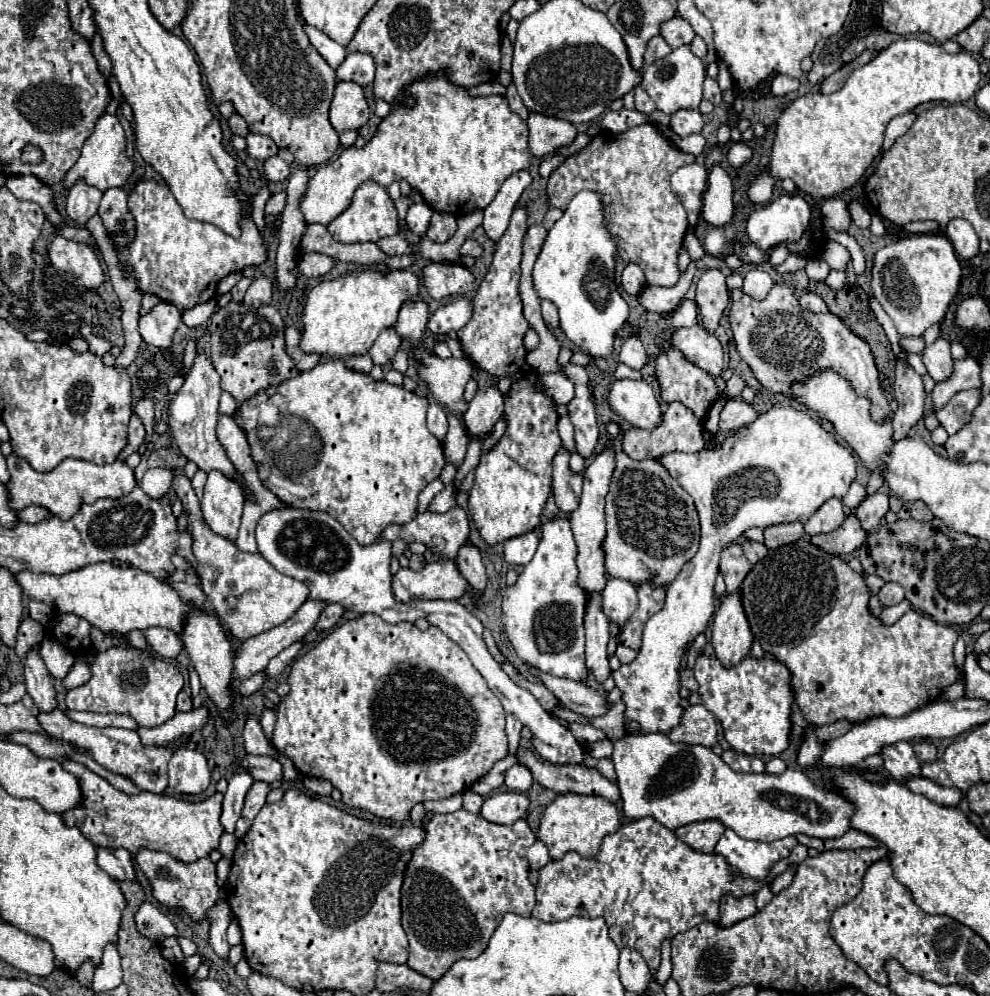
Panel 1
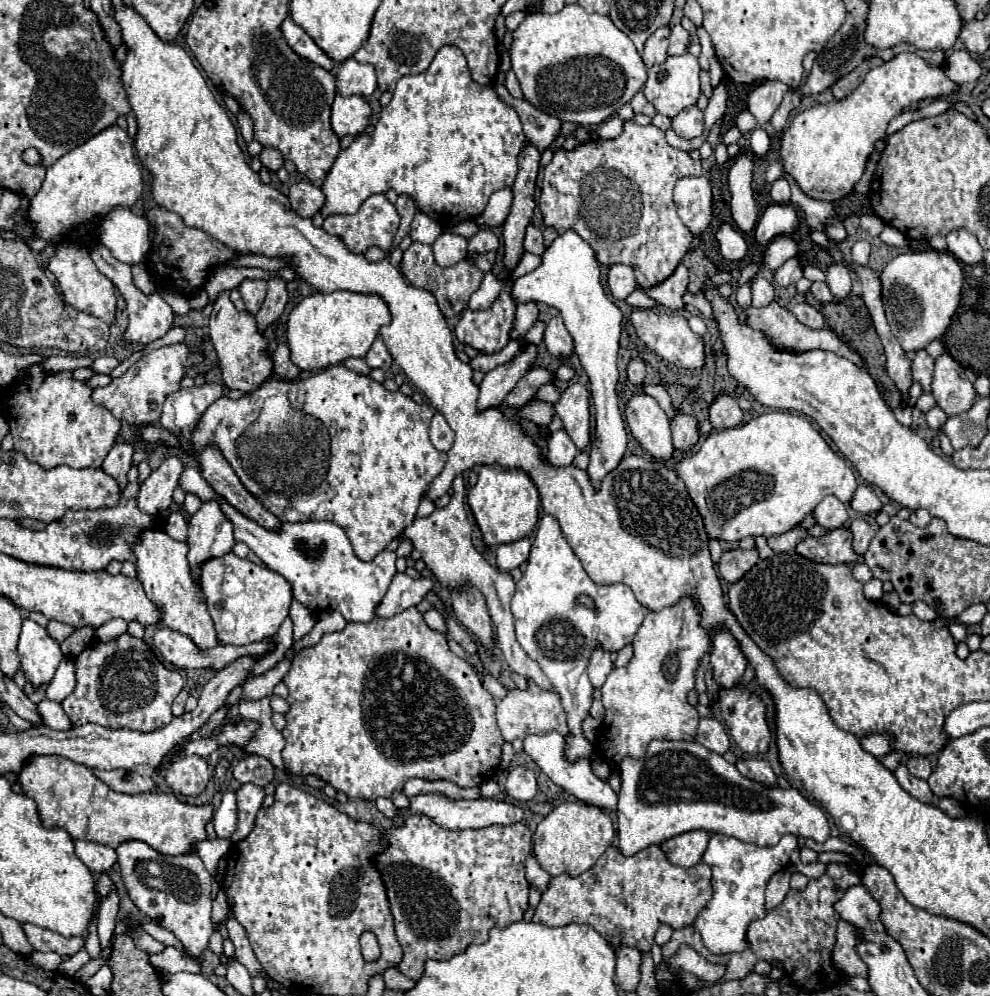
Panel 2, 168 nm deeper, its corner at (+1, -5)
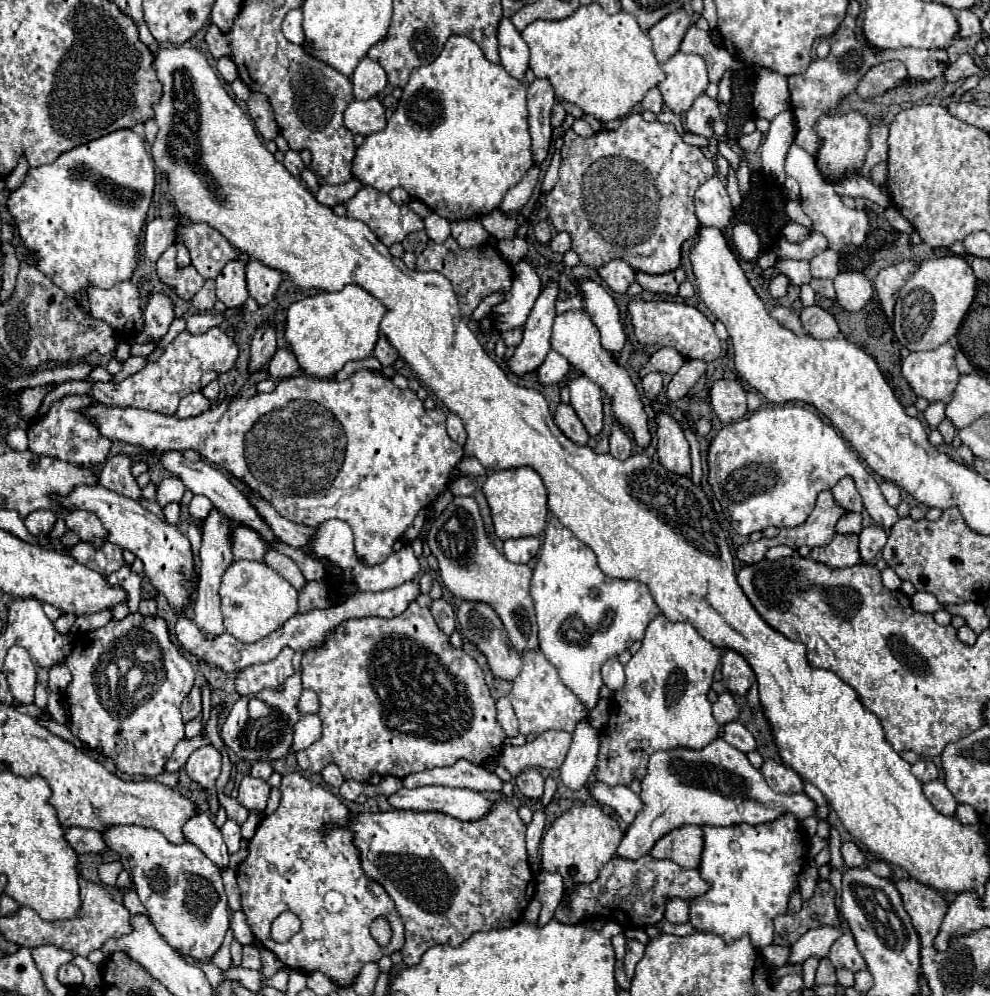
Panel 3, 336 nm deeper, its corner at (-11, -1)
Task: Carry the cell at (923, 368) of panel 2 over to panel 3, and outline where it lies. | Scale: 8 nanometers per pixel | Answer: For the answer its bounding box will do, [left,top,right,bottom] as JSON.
[902,343,960,403]

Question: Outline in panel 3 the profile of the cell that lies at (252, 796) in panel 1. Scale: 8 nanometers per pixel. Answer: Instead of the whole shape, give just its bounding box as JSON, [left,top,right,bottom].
[238,777,270,813]

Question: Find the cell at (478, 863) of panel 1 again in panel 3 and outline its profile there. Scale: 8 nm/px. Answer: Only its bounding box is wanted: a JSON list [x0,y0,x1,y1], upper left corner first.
[348,801,534,965]

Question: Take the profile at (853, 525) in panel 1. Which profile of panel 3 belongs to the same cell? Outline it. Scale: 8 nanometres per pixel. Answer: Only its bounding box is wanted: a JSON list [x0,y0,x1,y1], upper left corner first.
[798,535,860,569]

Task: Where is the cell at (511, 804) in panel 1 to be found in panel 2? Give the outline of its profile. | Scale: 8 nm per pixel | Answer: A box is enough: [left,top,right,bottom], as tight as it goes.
[410,795,522,829]

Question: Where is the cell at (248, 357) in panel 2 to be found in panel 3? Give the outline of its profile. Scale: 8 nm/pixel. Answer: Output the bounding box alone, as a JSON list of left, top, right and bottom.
[216,259,248,307]

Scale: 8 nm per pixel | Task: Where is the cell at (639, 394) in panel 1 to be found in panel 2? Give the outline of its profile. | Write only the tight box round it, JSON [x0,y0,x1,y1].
[626,393,674,459]

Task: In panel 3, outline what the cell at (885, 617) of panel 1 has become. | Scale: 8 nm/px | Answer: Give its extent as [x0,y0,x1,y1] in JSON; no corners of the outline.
[912,591,944,613]

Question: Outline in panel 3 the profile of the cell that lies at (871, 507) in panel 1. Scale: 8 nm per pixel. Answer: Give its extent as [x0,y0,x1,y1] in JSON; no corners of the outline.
[860,525,886,563]

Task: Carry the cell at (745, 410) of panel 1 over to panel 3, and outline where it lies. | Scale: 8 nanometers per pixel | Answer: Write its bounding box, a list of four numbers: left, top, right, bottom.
[710,379,746,423]

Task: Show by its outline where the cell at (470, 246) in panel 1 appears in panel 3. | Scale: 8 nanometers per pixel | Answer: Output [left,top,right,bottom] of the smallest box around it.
[498,237,528,265]

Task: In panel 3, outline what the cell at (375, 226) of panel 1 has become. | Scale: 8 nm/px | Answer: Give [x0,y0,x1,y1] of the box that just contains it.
[346,187,424,247]

